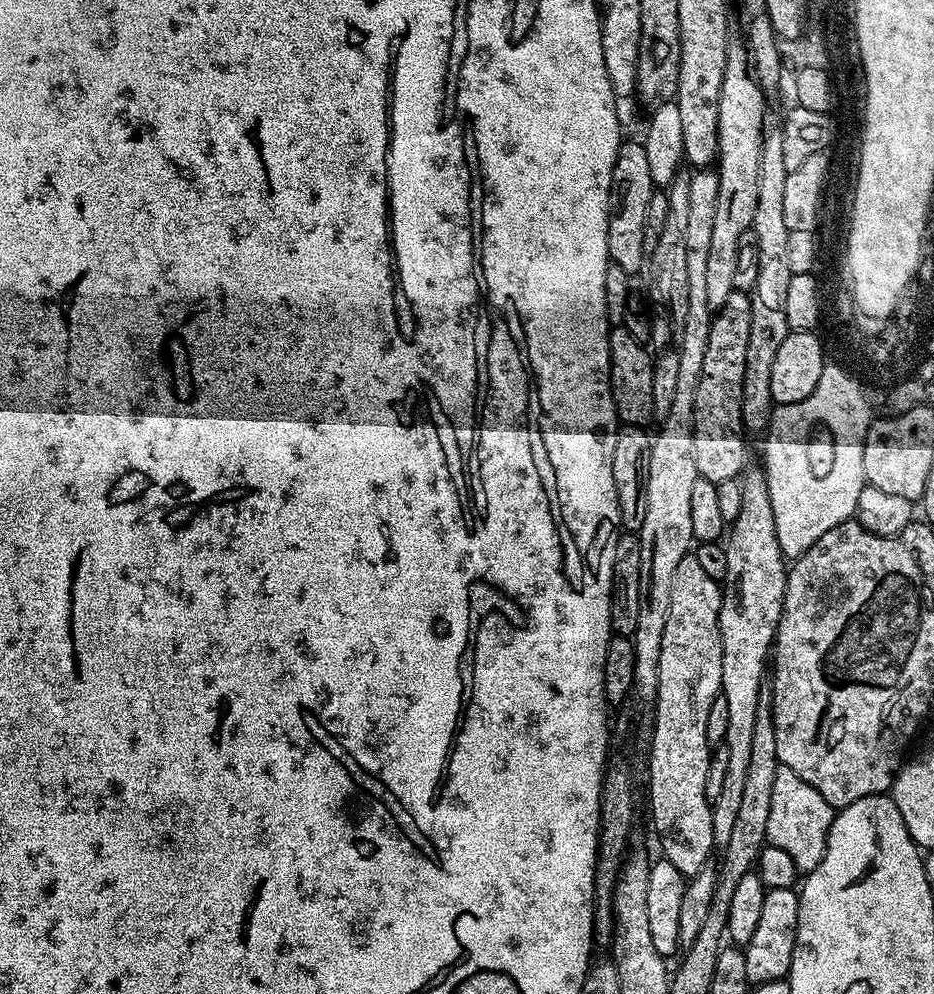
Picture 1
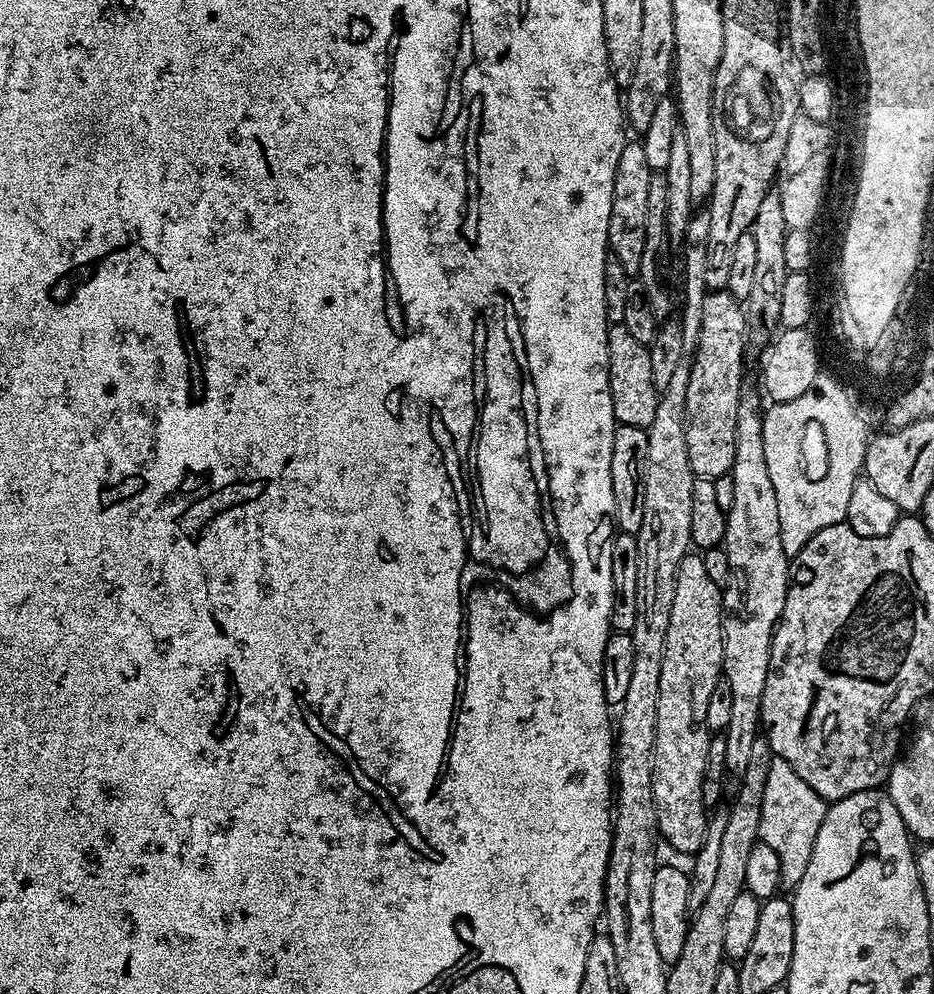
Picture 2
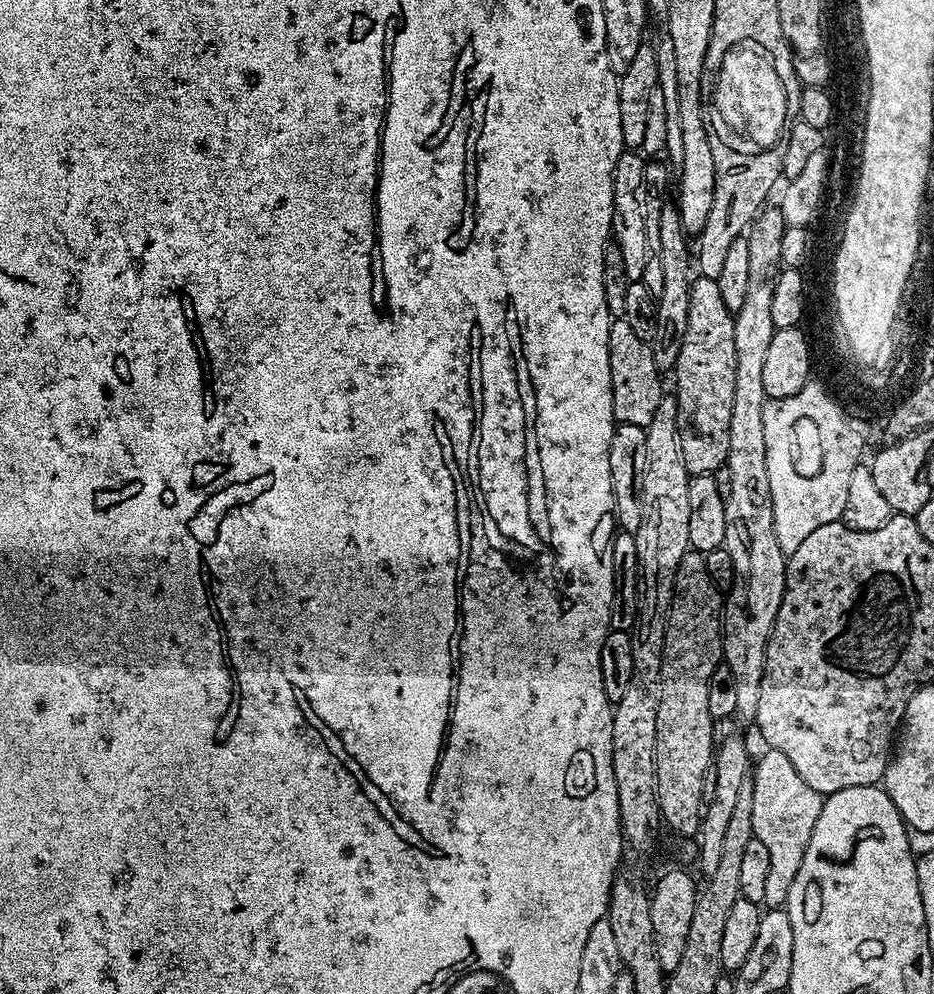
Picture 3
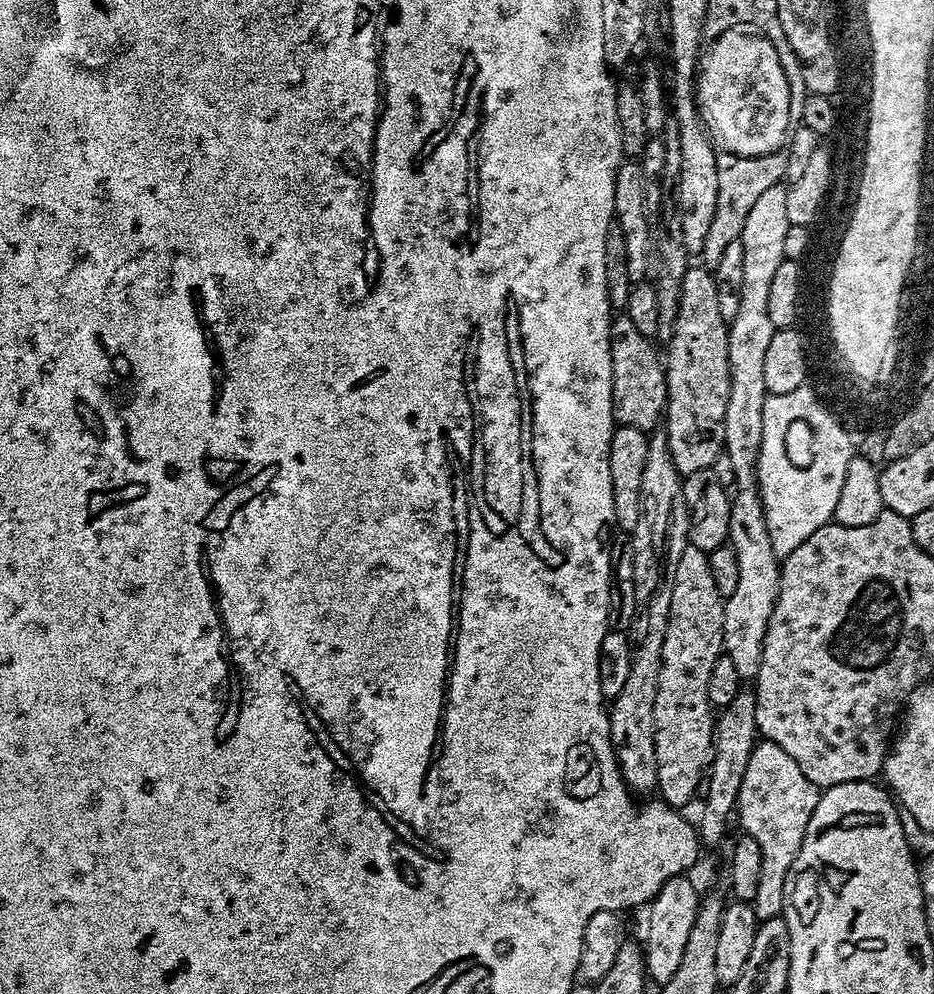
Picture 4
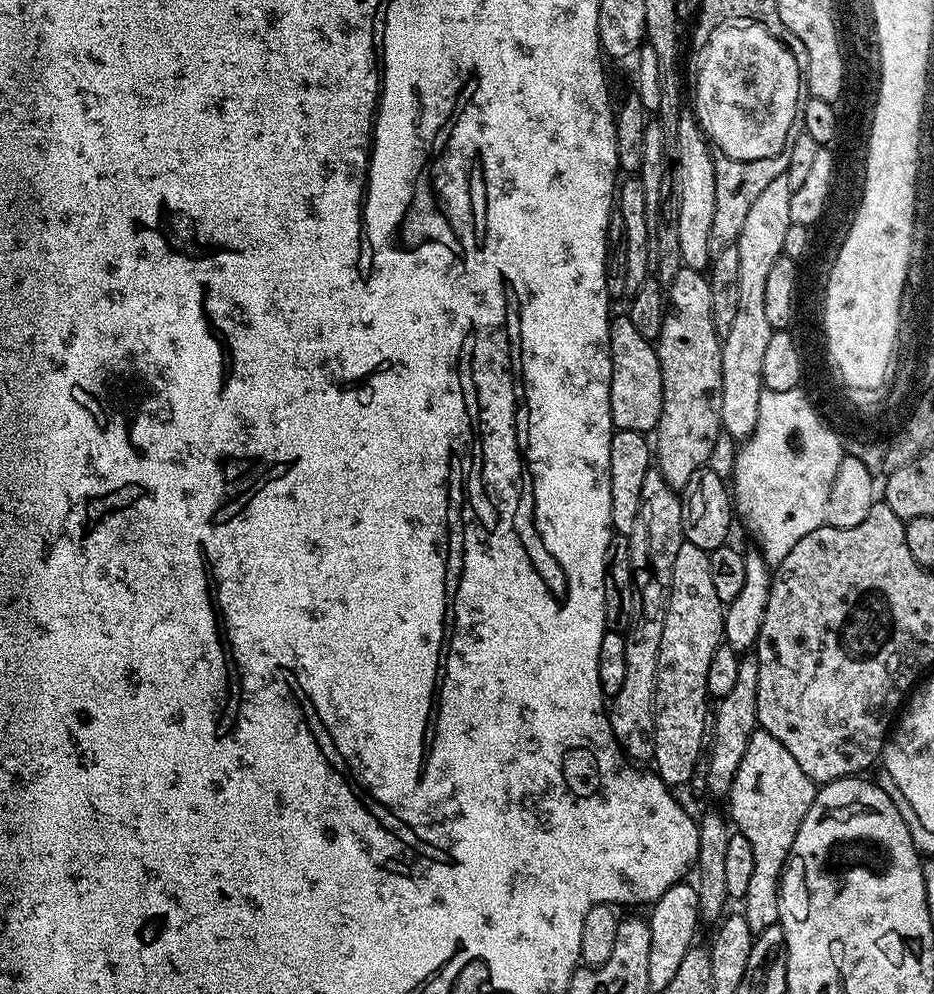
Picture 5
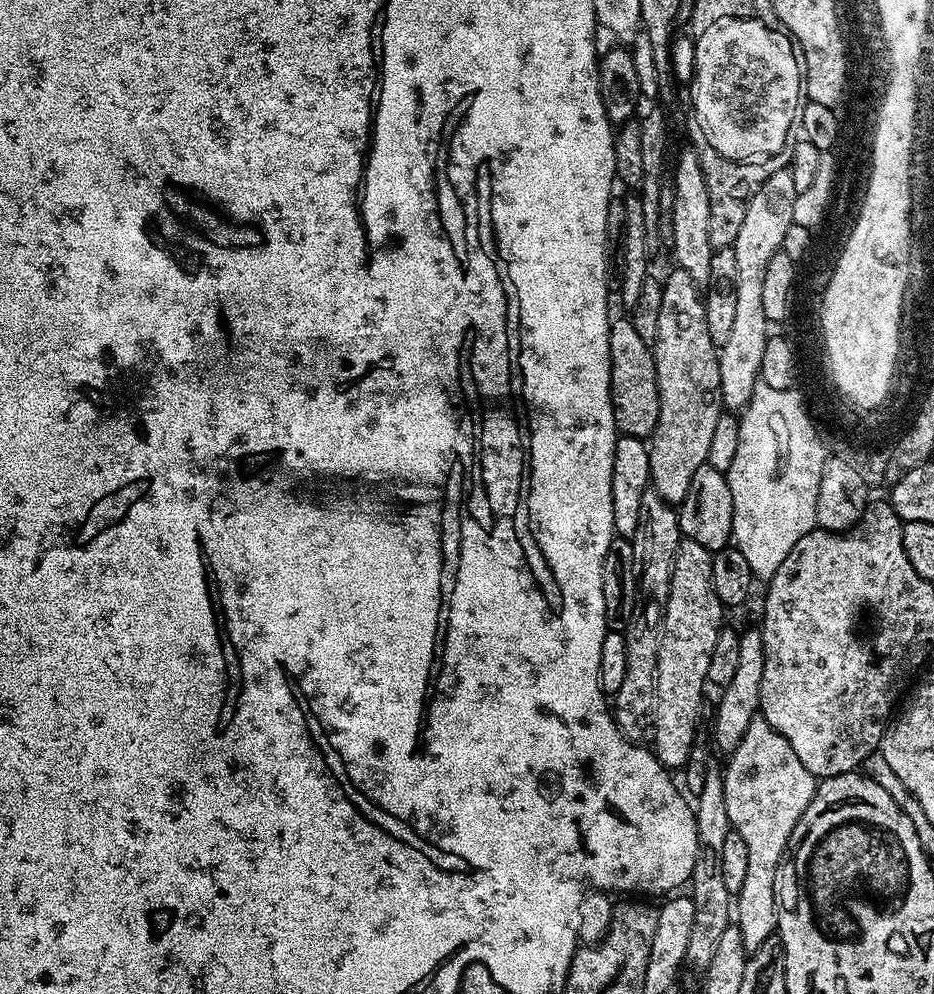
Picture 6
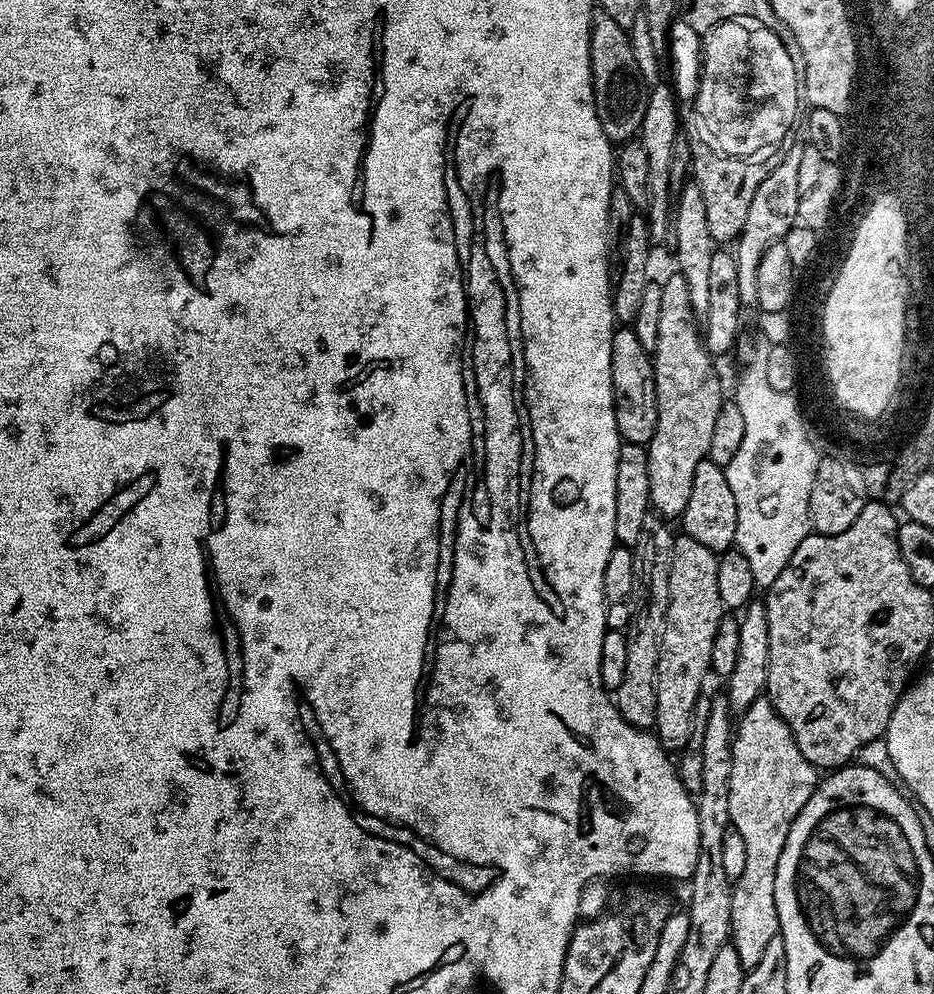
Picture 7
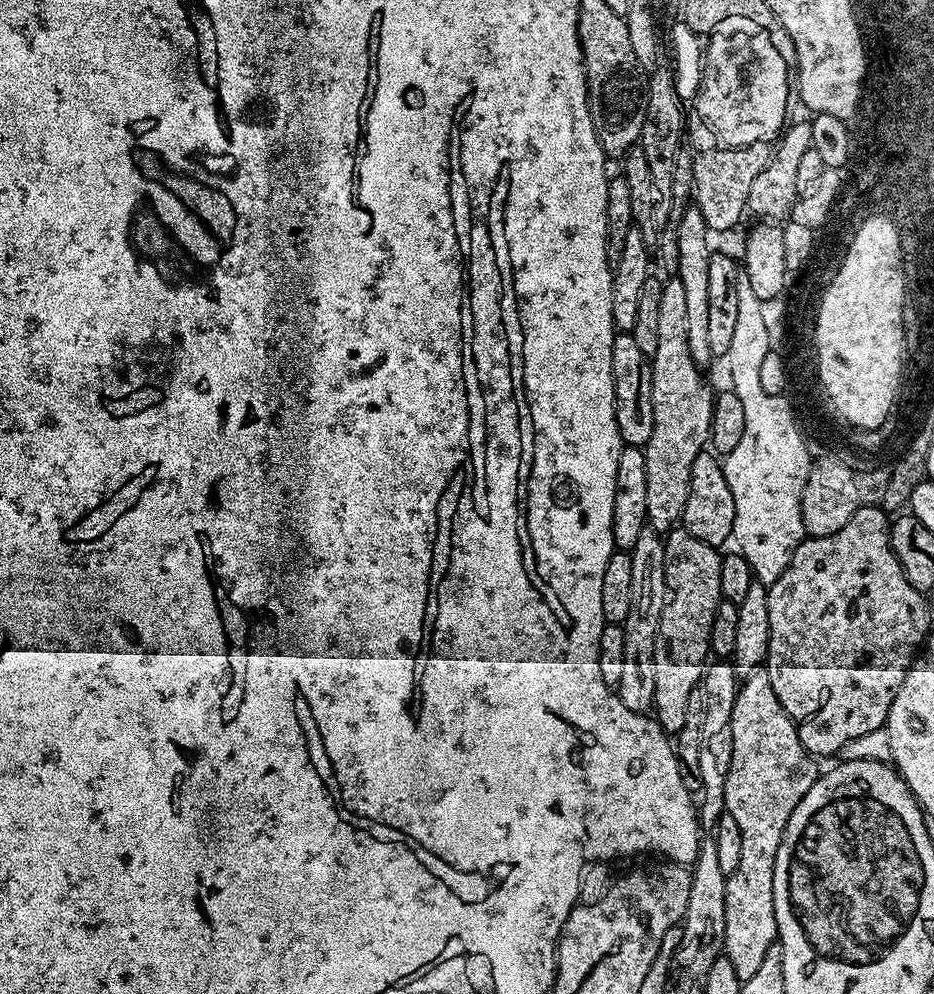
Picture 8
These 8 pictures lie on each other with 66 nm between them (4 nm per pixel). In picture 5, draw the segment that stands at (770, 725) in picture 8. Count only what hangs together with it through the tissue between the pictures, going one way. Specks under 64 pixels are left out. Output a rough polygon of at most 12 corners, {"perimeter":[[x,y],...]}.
{"perimeter":[[774,734],[752,735],[726,803],[754,850],[753,934],[817,791]]}

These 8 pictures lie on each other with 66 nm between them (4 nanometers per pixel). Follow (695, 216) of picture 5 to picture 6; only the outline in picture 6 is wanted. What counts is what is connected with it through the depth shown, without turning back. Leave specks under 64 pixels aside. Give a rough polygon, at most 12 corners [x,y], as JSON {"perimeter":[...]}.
{"perimeter":[[695,147],[676,160],[672,256],[710,278],[710,194]]}

